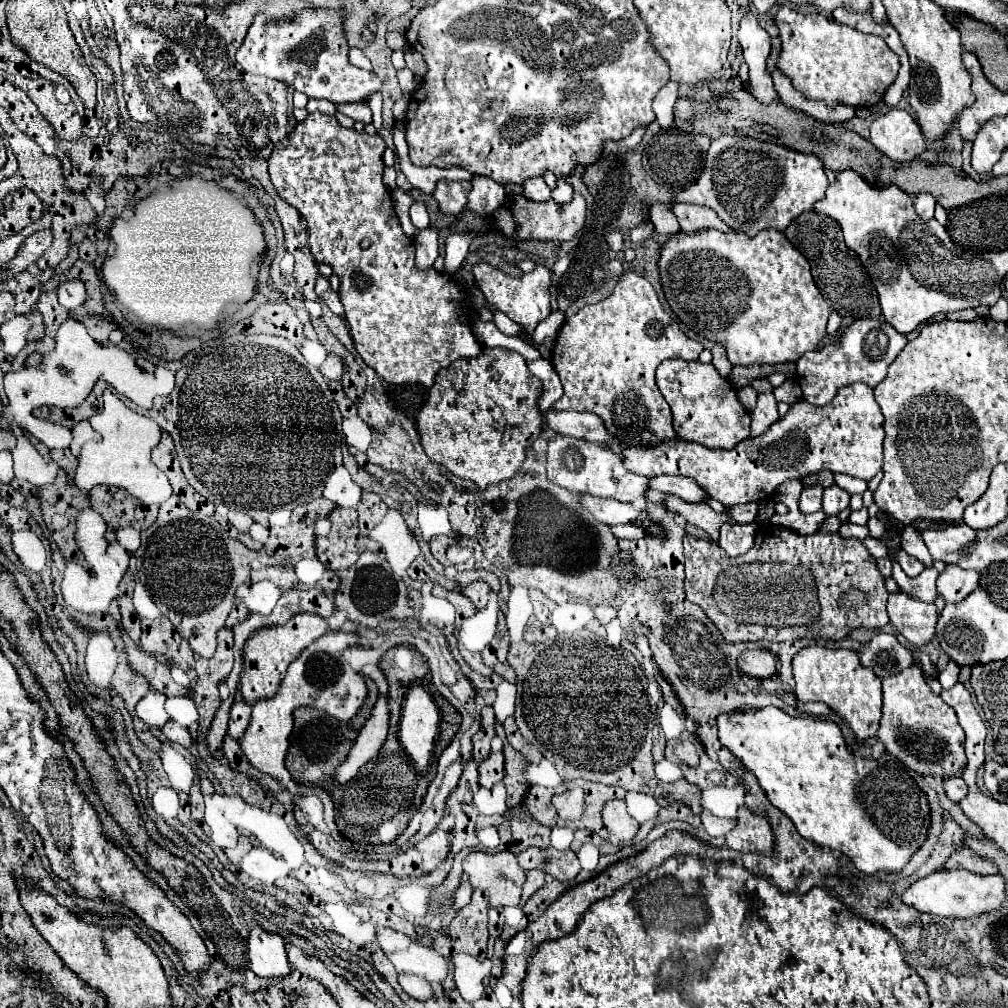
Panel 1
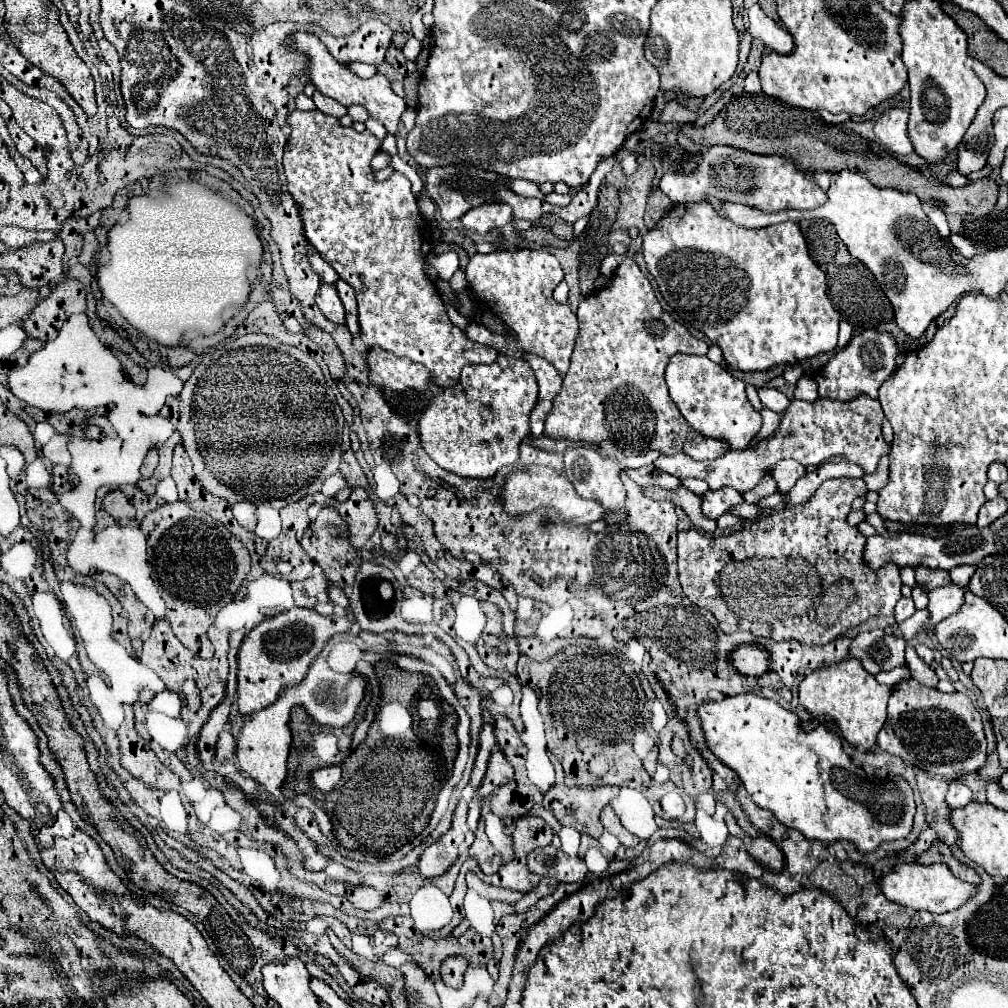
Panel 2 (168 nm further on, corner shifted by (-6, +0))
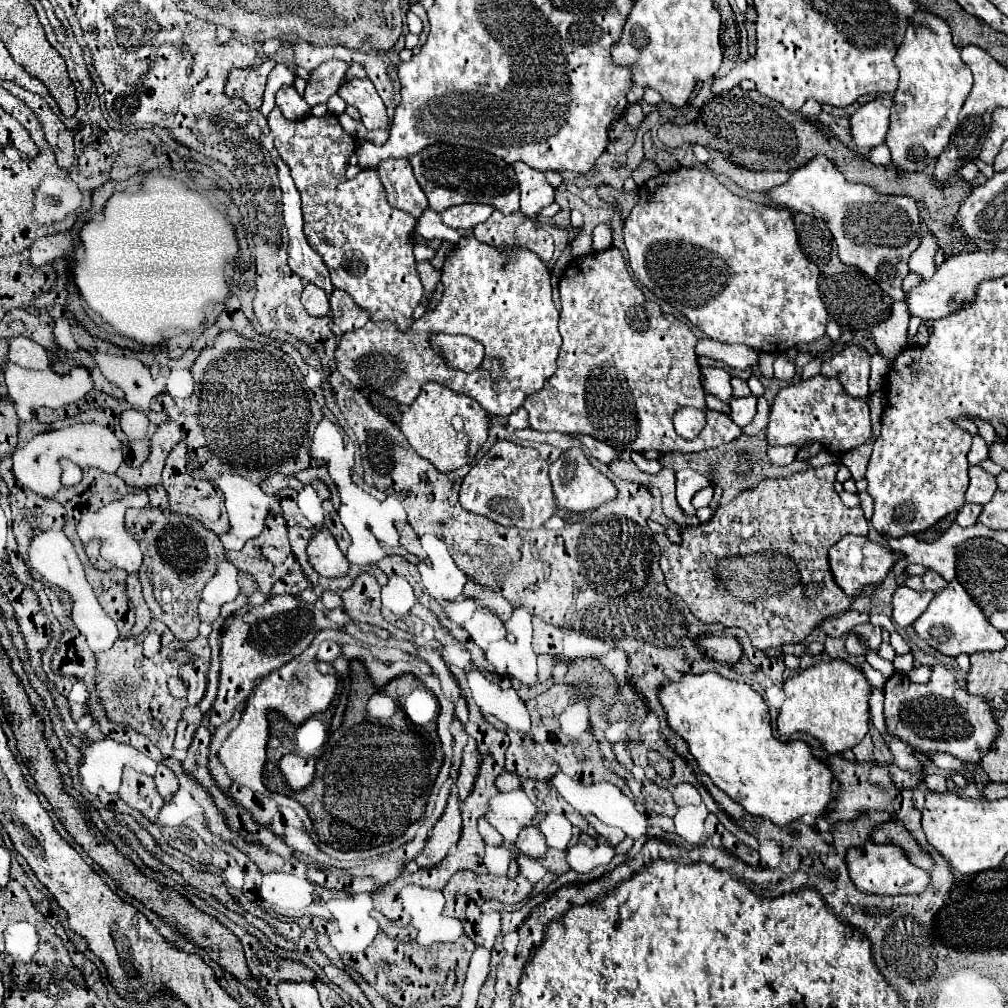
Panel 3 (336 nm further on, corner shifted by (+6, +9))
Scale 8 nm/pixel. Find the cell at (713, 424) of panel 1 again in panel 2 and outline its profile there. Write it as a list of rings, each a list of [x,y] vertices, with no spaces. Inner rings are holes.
[[[675,354],[665,374],[669,394],[685,420],[701,434],[723,438],[733,450],[745,450],[761,430],[761,414],[745,396],[745,382],[733,378],[723,366],[711,362],[707,356]]]

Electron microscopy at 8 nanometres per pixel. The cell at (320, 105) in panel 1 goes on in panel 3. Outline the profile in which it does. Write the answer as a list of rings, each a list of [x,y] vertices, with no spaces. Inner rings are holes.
[[[329,59],[329,61],[321,63],[317,69],[313,69],[311,77],[307,81],[305,95],[303,95],[305,101],[309,103],[309,107],[327,103],[327,99],[337,93],[337,87],[343,81],[347,69],[349,69],[347,63],[335,61],[335,59]]]

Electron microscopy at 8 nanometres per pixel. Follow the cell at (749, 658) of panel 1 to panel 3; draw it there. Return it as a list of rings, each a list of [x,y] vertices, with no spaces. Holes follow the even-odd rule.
[[[703,635],[699,639],[699,647],[705,651],[707,657],[727,665],[733,665],[743,657],[739,641],[729,635]]]

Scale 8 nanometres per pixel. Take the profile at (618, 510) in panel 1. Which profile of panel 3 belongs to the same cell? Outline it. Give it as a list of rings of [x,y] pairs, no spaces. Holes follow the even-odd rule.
[[[509,441],[495,443],[463,479],[459,501],[467,511],[489,517],[507,527],[537,529],[555,515],[555,493],[551,491],[549,463],[539,451]]]

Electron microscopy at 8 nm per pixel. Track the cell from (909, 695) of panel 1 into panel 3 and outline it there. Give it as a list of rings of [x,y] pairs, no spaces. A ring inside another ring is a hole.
[[[943,665],[933,667],[931,681],[925,685],[911,683],[903,673],[889,677],[885,723],[889,725],[889,733],[899,737],[905,745],[927,755],[937,751],[949,753],[963,763],[979,763],[999,733],[987,701],[961,689],[953,673]]]

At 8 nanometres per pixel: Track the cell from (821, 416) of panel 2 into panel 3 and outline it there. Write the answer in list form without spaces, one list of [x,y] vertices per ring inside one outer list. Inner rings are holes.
[[[823,375],[781,389],[775,395],[773,417],[767,427],[769,445],[795,445],[805,449],[809,443],[821,443],[833,455],[843,455],[863,445],[869,435],[871,421],[867,401],[849,397],[837,379],[827,379]]]

